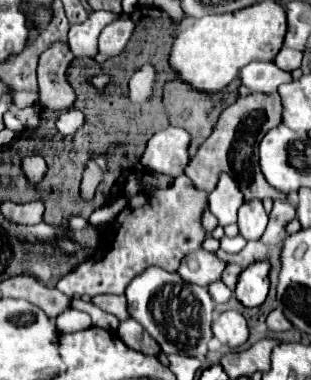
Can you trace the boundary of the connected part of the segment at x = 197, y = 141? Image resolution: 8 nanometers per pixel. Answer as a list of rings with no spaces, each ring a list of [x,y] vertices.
[[[177,78],[175,82],[165,84],[163,88],[163,102],[167,106],[167,114],[173,126],[183,126],[185,130],[189,130],[193,134],[193,142],[191,142],[191,156],[197,152],[197,148],[211,136],[213,132],[213,124],[217,124],[219,114],[237,100],[239,96],[239,82],[237,84],[229,84],[223,92],[217,94],[205,94],[205,92],[197,92],[193,90],[191,84],[185,84],[181,78]]]

